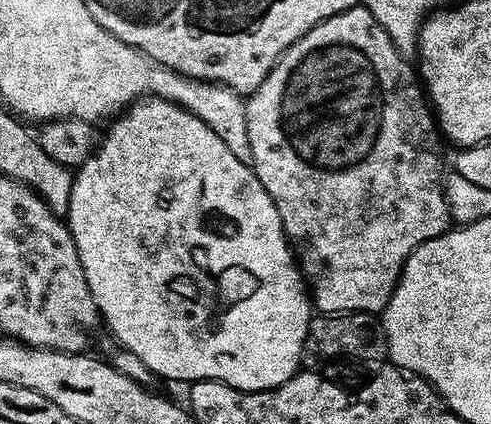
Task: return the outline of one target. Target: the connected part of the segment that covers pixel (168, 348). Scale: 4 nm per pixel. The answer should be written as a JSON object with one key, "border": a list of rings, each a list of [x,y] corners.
{"border":[[[145,95],[132,102],[127,109],[123,110],[111,122],[112,125],[99,138],[98,144],[90,157],[87,157],[82,164],[75,170],[72,178],[72,190],[70,191],[70,203],[66,220],[68,222],[68,230],[72,233],[74,245],[78,247],[78,259],[82,263],[82,271],[86,275],[86,283],[90,287],[90,295],[94,295],[94,303],[100,311],[103,324],[108,325],[108,329],[121,341],[123,348],[129,353],[138,355],[138,359],[142,359],[142,363],[157,378],[165,377],[168,381],[184,381],[183,383],[191,383],[194,381],[221,381],[235,389],[241,389],[247,393],[257,393],[259,389],[277,389],[282,383],[286,383],[286,379],[290,379],[301,368],[302,358],[304,355],[304,340],[306,339],[306,331],[309,323],[312,322],[314,316],[313,306],[310,304],[310,293],[306,288],[306,282],[298,268],[297,262],[294,260],[294,254],[289,246],[287,237],[284,236],[284,228],[280,222],[278,211],[274,207],[274,203],[270,199],[270,195],[266,191],[266,187],[262,187],[262,183],[257,179],[256,172],[252,170],[251,164],[234,156],[234,151],[230,151],[230,147],[226,147],[226,143],[222,143],[222,139],[218,139],[218,135],[214,135],[214,131],[206,123],[202,123],[202,119],[198,115],[192,113],[188,109],[176,105],[173,101],[167,101],[165,97],[153,97]]]}

